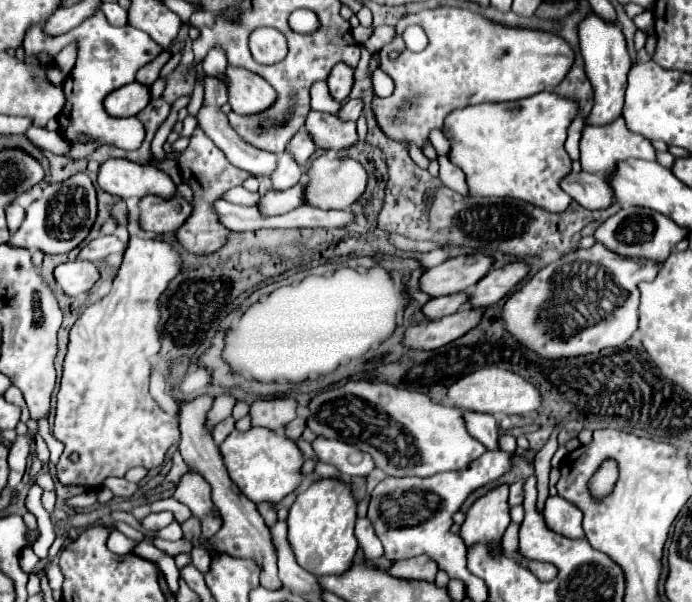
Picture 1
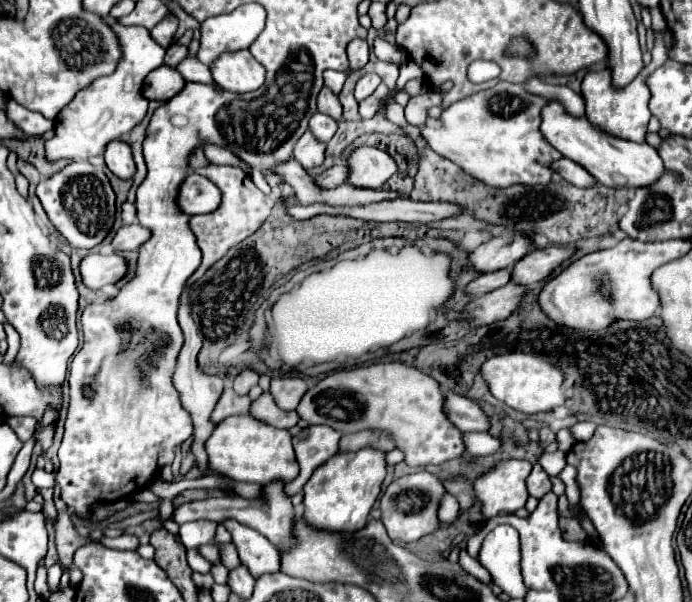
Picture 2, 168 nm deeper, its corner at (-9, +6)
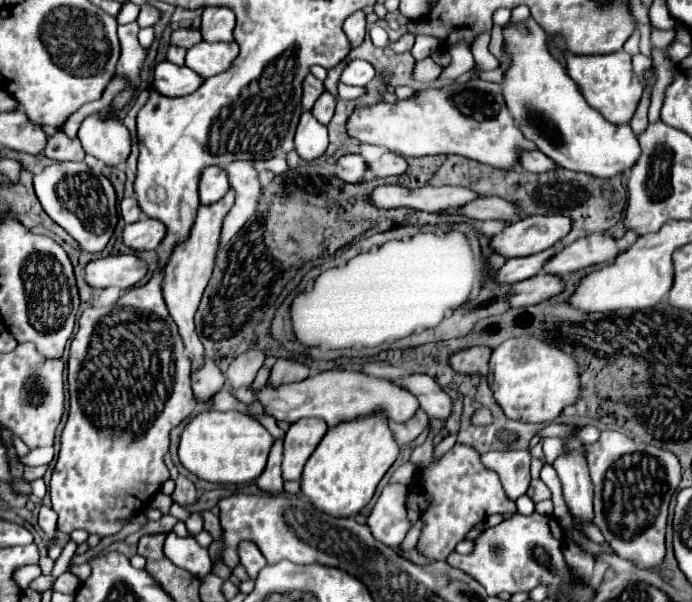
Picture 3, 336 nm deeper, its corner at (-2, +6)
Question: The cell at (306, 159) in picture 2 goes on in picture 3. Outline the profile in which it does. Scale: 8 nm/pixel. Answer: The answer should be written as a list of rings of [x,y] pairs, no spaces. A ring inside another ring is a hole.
[[[304,112],[300,116],[300,124],[296,128],[296,152],[304,160],[314,160],[326,152],[328,146],[328,130],[324,124],[314,120],[312,112]]]

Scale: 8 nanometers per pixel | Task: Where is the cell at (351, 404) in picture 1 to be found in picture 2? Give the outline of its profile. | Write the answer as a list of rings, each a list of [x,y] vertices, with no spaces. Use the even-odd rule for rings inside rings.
[[[403,362],[371,364],[327,374],[307,390],[297,414],[309,424],[325,424],[343,434],[357,430],[385,430],[405,454],[407,466],[443,464],[465,454],[463,432],[445,416],[445,398],[439,384]]]

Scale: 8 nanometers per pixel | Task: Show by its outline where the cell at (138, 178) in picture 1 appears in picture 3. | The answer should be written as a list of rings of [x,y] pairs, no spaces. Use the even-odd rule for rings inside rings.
[[[102,112],[84,118],[78,140],[86,154],[108,166],[116,166],[130,156],[130,130],[118,118],[104,116]]]

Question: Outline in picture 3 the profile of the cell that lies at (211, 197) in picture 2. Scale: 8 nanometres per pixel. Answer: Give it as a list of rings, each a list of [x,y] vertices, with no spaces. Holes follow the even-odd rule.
[[[208,166],[202,174],[198,190],[200,190],[202,204],[218,202],[230,190],[230,180],[228,180],[226,170],[220,166]]]

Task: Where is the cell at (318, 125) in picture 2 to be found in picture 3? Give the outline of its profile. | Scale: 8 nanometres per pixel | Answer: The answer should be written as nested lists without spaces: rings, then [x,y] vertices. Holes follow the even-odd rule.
[[[324,88],[322,96],[316,100],[314,108],[312,108],[312,114],[322,122],[322,124],[328,124],[330,118],[334,116],[334,106],[336,106],[336,98]]]

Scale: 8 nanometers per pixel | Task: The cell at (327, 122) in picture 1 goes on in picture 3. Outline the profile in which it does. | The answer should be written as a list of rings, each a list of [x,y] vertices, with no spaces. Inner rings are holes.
[[[310,74],[310,76],[306,76],[302,88],[304,88],[304,94],[302,94],[302,106],[304,106],[304,110],[310,110],[310,108],[314,106],[314,102],[318,100],[318,96],[322,94],[324,84],[322,84],[318,78],[314,78],[314,76]]]

